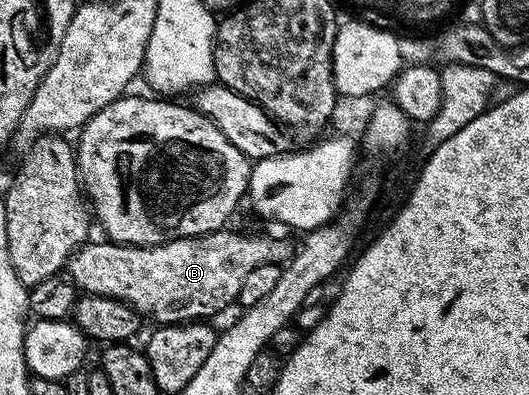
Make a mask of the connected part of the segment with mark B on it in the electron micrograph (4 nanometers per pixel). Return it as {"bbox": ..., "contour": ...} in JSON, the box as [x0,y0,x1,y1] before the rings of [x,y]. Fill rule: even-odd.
{"bbox":[65,227,293,325],"contour":[[[224,227],[203,237],[178,237],[176,241],[144,246],[91,239],[67,260],[65,273],[76,290],[124,301],[159,325],[211,319],[214,313],[238,302],[241,283],[245,283],[253,267],[270,261],[286,263],[293,256],[292,246],[283,241],[246,237],[229,230]]]}

